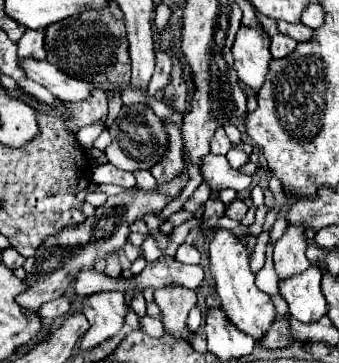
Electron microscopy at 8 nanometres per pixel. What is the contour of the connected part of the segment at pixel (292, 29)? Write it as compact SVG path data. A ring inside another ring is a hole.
M278 21L278 31L290 35L290 37L296 39L296 41L308 41L308 39L312 37L312 29L306 27L306 25L302 25L302 23L288 25L288 23L284 23L284 21Z

